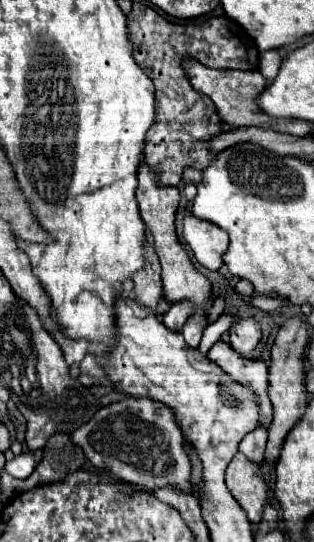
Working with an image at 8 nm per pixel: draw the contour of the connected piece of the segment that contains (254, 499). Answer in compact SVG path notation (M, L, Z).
M236 453L226 469L226 487L246 511L248 519L260 523L266 503L266 483L260 465L248 461L242 453Z

